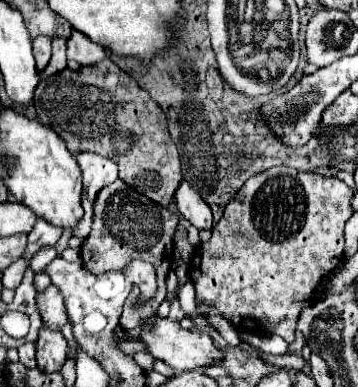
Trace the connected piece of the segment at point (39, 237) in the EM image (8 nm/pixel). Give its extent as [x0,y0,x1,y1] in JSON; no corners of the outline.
[24,218,62,258]

